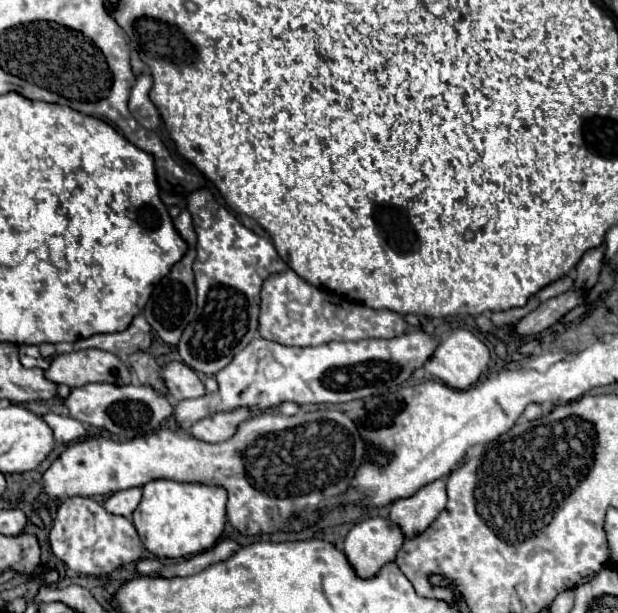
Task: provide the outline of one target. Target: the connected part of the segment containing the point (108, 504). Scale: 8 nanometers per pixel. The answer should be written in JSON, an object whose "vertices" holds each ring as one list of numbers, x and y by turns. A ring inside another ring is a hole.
{"vertices":[[131,488,131,490,119,490,119,492,111,494,105,500,103,508,111,514,119,514,129,520,133,510,139,506,139,502,141,502,141,488]]}

